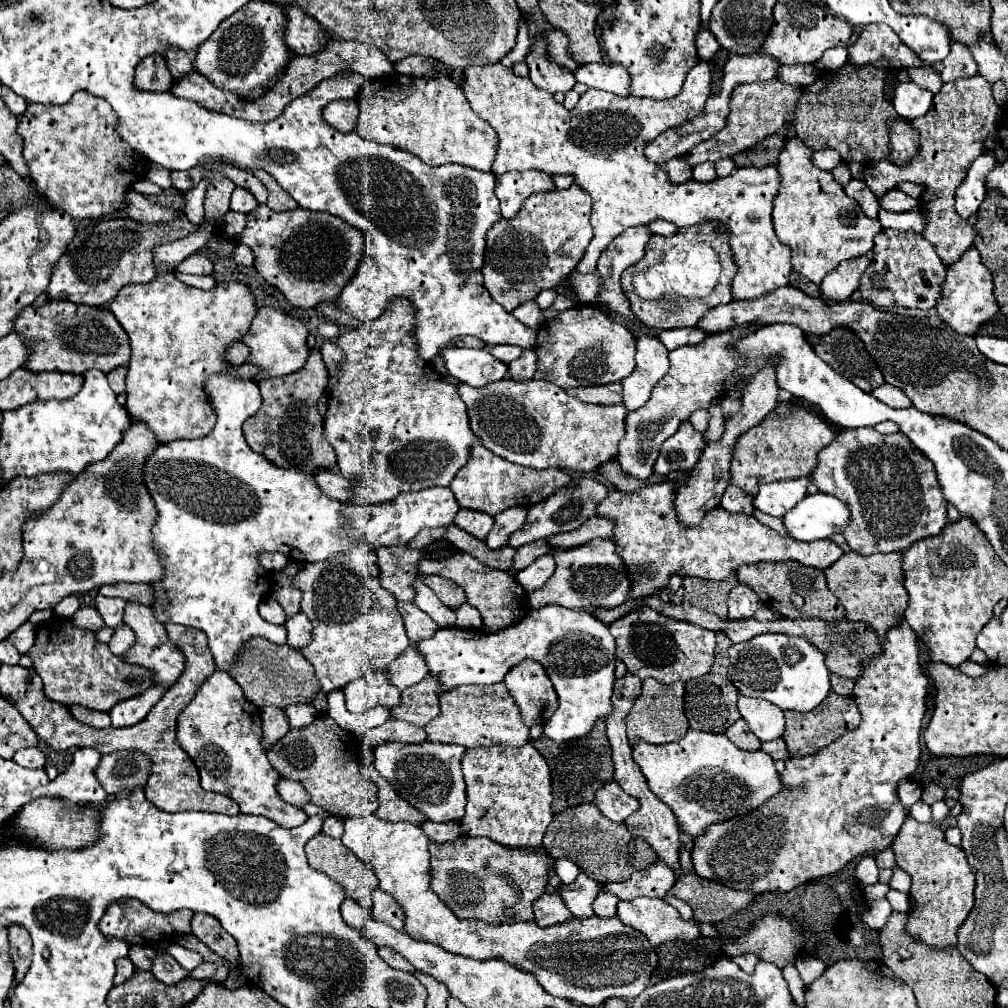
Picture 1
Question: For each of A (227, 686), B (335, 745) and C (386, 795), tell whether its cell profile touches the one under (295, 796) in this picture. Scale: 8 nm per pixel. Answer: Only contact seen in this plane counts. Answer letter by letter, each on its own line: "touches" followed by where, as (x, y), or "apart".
A: touches (282, 798)
B: touches (300, 785)
C: apart

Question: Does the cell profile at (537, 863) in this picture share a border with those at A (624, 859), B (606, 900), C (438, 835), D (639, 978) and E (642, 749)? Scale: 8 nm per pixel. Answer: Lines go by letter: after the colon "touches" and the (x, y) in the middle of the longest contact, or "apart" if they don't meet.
A: touches (547, 853)
B: apart
C: touches (447, 841)
D: touches (451, 909)
E: apart

